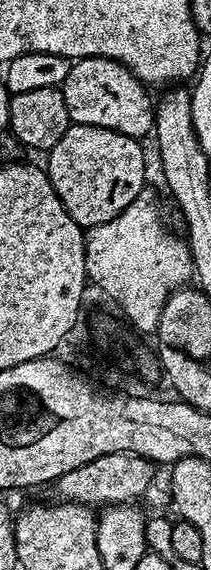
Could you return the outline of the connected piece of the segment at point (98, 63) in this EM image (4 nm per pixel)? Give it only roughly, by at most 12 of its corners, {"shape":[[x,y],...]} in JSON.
{"shape":[[82,57],[59,86],[75,125],[145,139],[155,101],[118,61]]}

